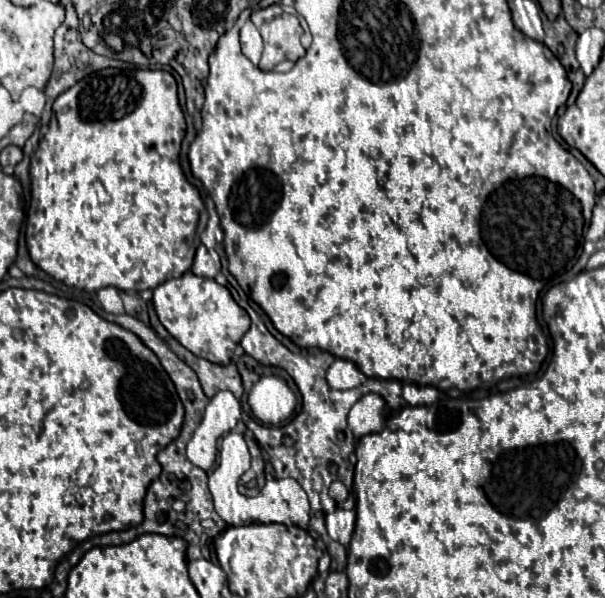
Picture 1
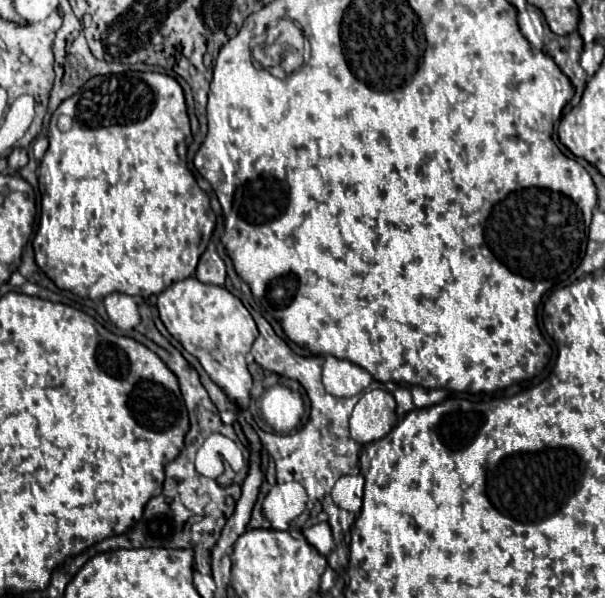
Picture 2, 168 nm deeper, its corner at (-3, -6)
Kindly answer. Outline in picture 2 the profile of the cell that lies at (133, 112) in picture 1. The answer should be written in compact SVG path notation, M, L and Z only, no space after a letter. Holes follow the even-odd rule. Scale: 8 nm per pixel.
M123 72L123 74L107 74L97 76L85 82L85 86L61 102L61 106L51 116L49 126L49 148L39 164L39 192L41 192L41 216L37 224L37 232L33 238L33 250L35 250L35 262L37 266L63 290L69 290L83 298L105 298L113 292L123 292L129 296L151 296L159 294L165 288L169 288L177 280L185 280L189 276L195 276L197 260L201 256L201 250L205 250L212 236L216 216L209 208L207 194L197 186L193 174L187 168L187 146L193 142L191 128L189 128L189 116L185 108L185 96L179 82L167 74L159 72ZM67 114L73 118L73 126L67 132L61 132L57 128L57 116Z

